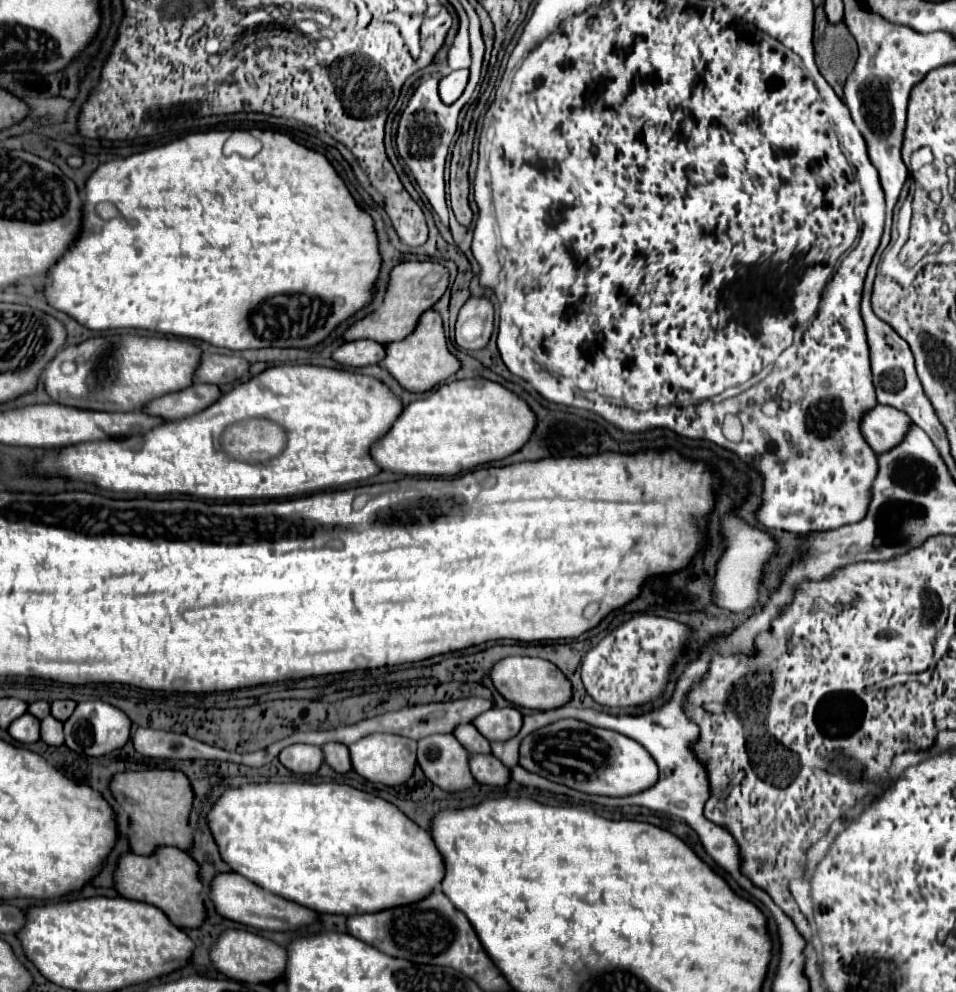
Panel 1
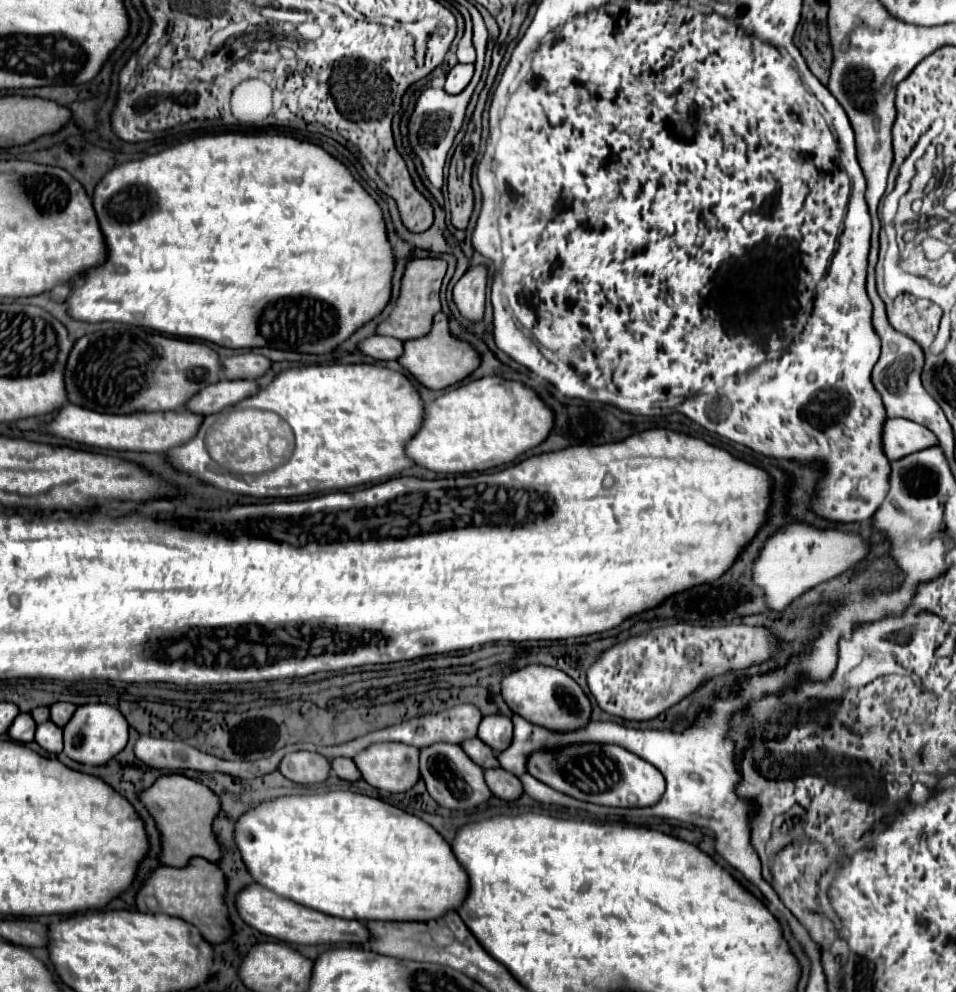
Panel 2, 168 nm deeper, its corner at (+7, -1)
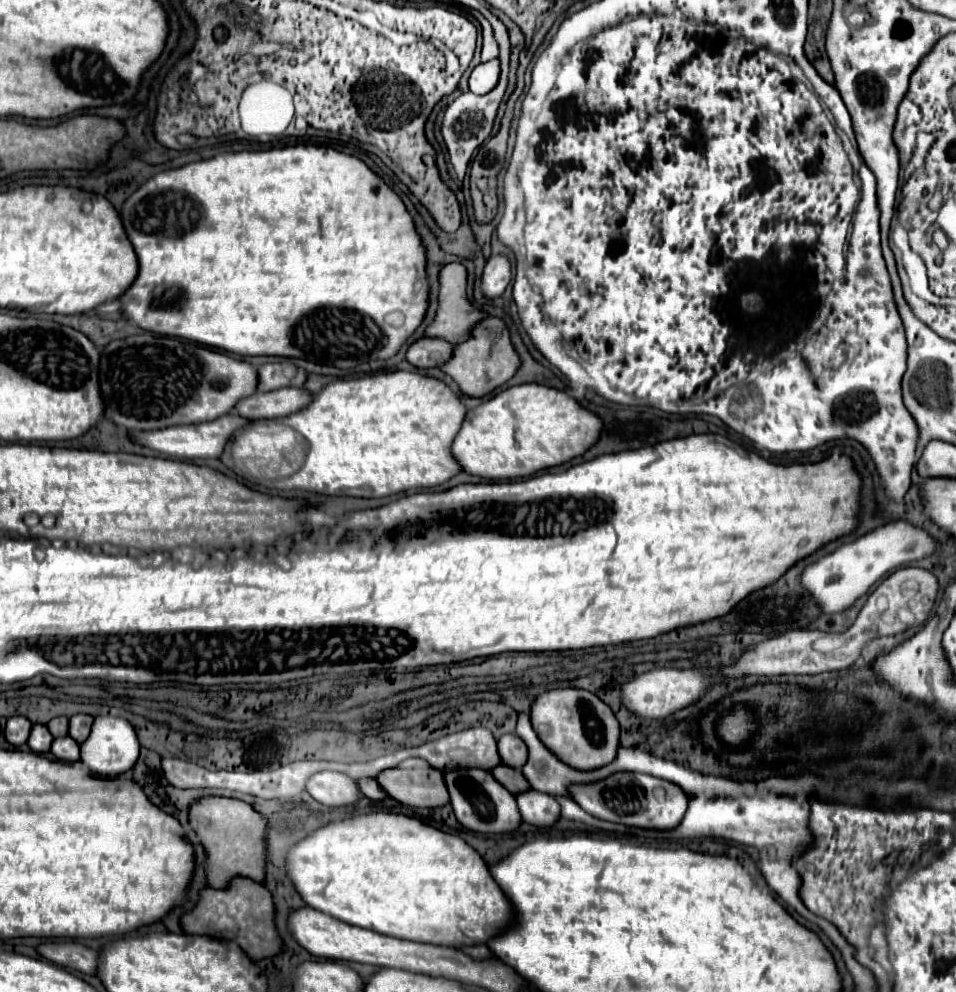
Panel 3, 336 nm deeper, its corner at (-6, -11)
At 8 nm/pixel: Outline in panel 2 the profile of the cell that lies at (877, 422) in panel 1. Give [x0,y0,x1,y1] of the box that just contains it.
[884,418,938,460]

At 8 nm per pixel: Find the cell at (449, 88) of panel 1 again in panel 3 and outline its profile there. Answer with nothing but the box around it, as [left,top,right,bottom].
[469,58,499,94]

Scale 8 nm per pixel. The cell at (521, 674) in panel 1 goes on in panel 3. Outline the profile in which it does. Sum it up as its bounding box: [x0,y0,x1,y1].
[531,688,619,770]

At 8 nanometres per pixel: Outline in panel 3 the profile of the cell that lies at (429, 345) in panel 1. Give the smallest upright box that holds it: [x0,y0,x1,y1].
[439,318,519,396]

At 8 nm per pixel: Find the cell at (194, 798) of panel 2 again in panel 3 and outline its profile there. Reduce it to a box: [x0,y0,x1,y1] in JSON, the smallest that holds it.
[189,798,265,888]

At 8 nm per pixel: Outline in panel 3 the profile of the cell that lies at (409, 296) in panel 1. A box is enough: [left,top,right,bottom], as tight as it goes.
[425,264,485,344]

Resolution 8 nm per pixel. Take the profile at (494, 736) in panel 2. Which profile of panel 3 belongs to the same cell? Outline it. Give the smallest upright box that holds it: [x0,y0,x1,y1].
[497,734,527,768]

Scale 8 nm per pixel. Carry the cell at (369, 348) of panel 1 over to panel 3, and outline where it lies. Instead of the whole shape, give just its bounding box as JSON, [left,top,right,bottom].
[407,338,453,368]

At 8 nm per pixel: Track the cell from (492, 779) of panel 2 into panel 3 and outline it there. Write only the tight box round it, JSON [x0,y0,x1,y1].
[515,790,559,826]

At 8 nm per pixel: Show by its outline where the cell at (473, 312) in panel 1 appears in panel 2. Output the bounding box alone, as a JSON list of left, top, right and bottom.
[454,266,488,320]

